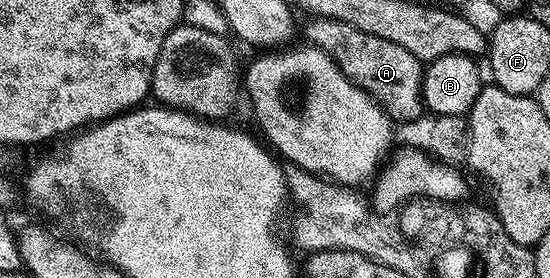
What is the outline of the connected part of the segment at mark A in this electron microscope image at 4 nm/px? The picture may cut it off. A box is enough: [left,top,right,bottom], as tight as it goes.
[304,17,426,124]

